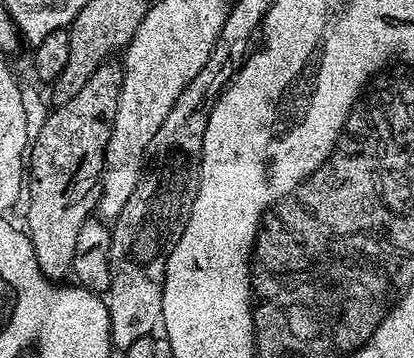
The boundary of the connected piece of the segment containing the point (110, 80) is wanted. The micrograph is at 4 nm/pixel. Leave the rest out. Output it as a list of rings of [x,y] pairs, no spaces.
[[[113,60],[102,62],[91,80],[79,88],[79,96],[71,96],[71,100],[50,109],[39,136],[31,144],[31,157],[27,162],[29,207],[25,210],[24,225],[37,263],[50,280],[70,277],[75,244],[79,244],[79,228],[90,221],[92,214],[89,213],[97,210],[97,189],[105,171],[107,140],[111,140],[125,75],[124,69],[115,63]]]

